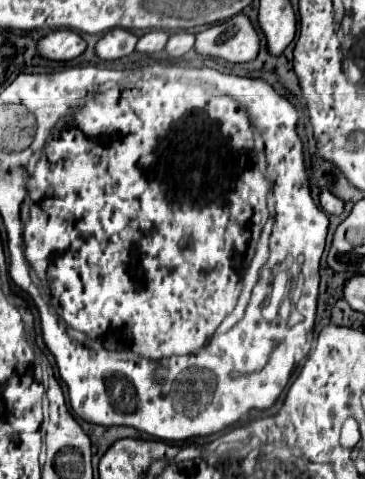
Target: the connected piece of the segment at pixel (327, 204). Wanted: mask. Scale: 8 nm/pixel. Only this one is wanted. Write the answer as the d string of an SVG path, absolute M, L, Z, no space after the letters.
M323 191L319 201L321 201L321 207L331 215L341 215L345 209L345 203L339 197L335 197L331 191Z

